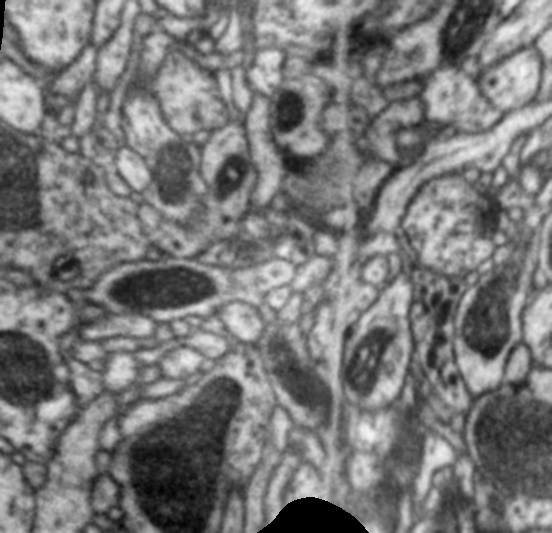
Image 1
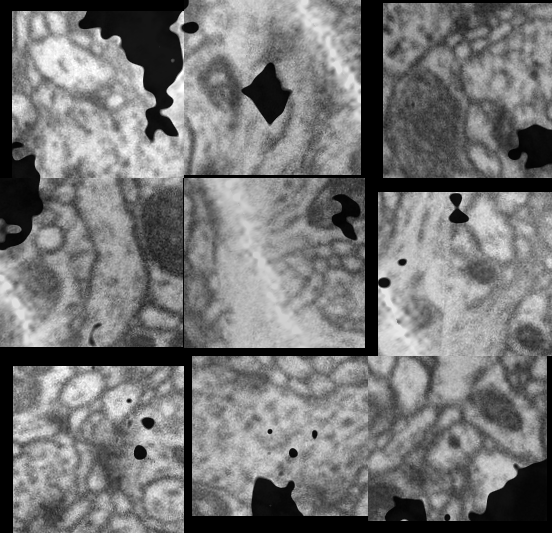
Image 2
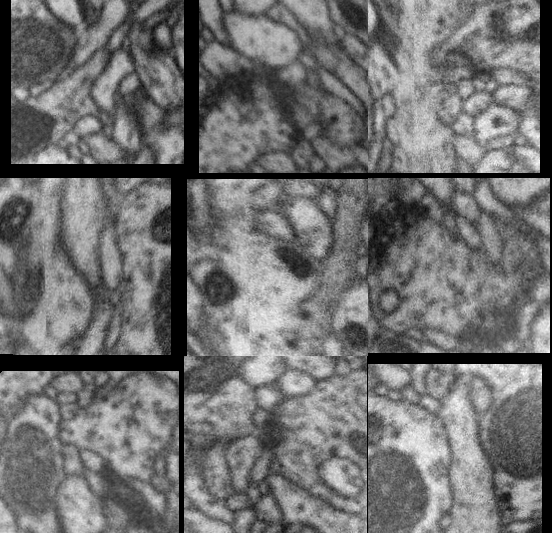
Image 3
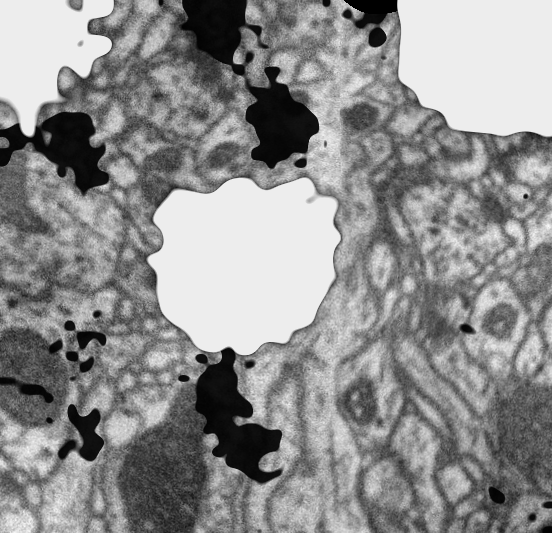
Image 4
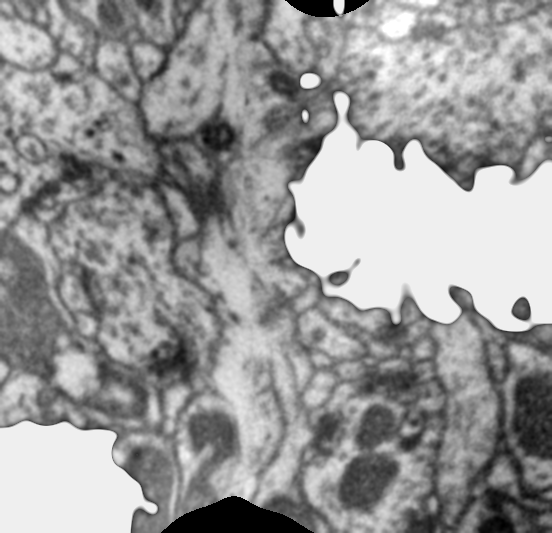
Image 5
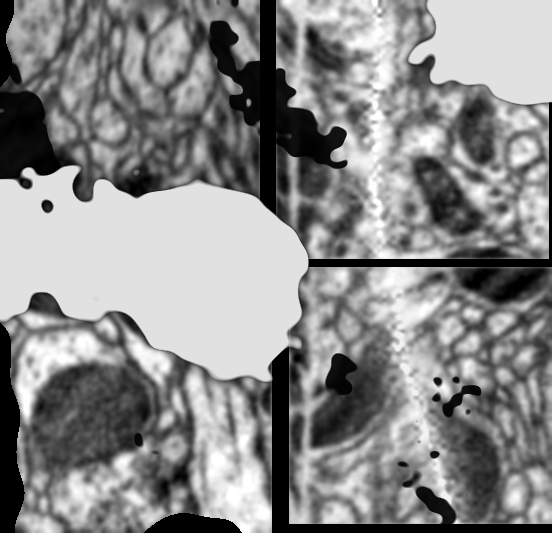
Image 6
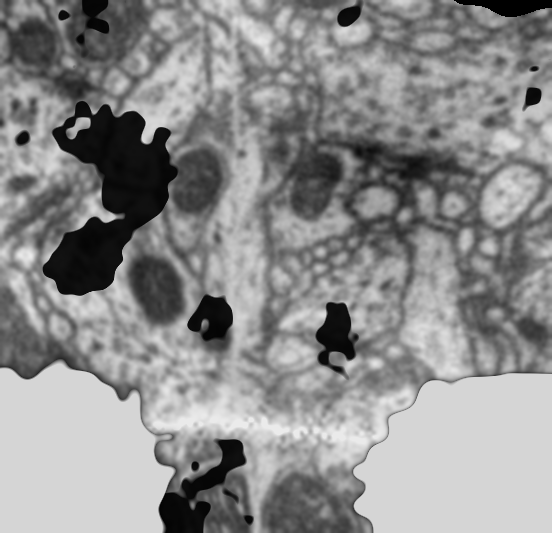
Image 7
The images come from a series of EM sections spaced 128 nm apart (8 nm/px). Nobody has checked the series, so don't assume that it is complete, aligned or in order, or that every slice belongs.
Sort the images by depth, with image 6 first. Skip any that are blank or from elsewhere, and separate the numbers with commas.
6, 1, 4, 3, 2, 5, 7

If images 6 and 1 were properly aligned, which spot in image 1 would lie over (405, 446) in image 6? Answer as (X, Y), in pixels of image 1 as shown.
(246, 428)

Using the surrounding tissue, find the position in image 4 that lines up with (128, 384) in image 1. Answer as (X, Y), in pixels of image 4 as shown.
(115, 389)

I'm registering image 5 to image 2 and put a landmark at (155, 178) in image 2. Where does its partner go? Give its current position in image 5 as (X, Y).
(522, 354)

